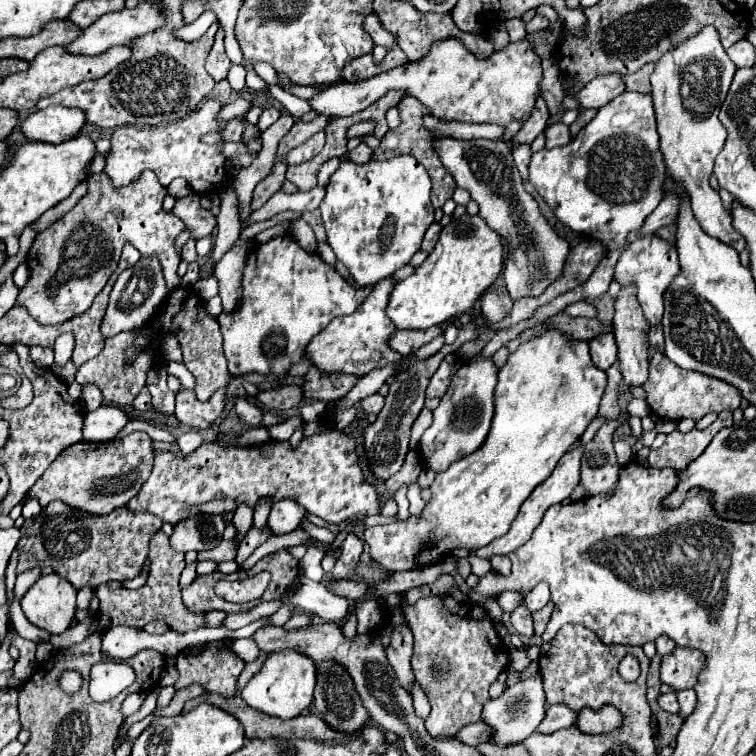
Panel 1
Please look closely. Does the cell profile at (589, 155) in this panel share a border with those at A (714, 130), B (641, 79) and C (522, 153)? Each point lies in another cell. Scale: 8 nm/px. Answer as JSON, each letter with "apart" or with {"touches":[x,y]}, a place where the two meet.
{"A":{"touches":[659,135]},"B":{"touches":[635,91]},"C":{"touches":[527,164]}}

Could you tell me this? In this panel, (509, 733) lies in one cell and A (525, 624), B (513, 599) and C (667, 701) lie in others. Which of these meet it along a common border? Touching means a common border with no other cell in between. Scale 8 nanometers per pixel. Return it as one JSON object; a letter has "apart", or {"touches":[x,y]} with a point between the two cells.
{"A":"apart","B":"apart","C":"apart"}

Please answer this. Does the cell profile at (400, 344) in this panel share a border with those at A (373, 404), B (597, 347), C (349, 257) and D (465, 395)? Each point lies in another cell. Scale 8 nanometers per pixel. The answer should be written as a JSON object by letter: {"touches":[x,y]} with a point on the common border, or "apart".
{"A":"apart","B":"apart","C":"apart","D":"apart"}

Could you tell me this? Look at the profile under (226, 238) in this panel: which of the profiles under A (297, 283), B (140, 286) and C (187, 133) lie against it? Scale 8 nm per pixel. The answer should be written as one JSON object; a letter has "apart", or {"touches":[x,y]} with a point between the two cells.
{"A":"apart","B":"apart","C":{"touches":[225,187]}}

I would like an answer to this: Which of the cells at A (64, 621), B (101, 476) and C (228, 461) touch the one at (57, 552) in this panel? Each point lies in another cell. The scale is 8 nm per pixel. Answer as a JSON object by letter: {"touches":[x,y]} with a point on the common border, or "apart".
{"A":{"touches":[66,579]},"B":{"touches":[82,509]},"C":{"touches":[146,512]}}

